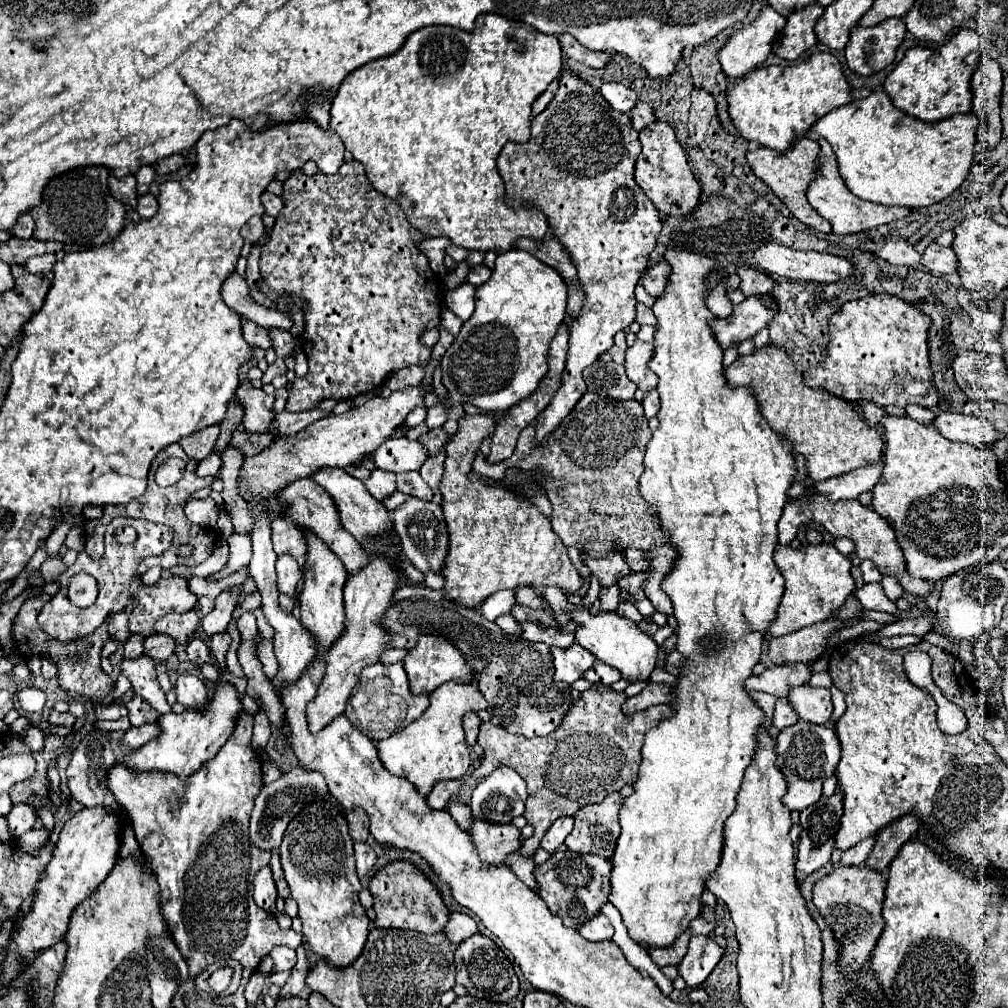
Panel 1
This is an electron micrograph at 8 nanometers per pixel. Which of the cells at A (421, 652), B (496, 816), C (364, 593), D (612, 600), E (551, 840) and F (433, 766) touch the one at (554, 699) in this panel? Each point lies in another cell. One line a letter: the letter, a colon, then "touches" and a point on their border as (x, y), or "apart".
A: touches (443, 637)
B: apart
C: touches (386, 612)
D: apart
E: apart
F: touches (482, 694)

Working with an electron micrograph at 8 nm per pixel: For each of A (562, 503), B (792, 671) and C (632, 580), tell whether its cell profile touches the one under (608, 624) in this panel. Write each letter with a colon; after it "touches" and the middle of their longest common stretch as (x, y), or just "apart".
A: apart
B: apart
C: apart

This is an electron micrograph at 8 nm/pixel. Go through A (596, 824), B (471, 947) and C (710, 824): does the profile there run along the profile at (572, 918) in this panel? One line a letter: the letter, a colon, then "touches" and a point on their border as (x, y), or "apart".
A: touches (586, 853)
B: apart
C: touches (609, 879)

